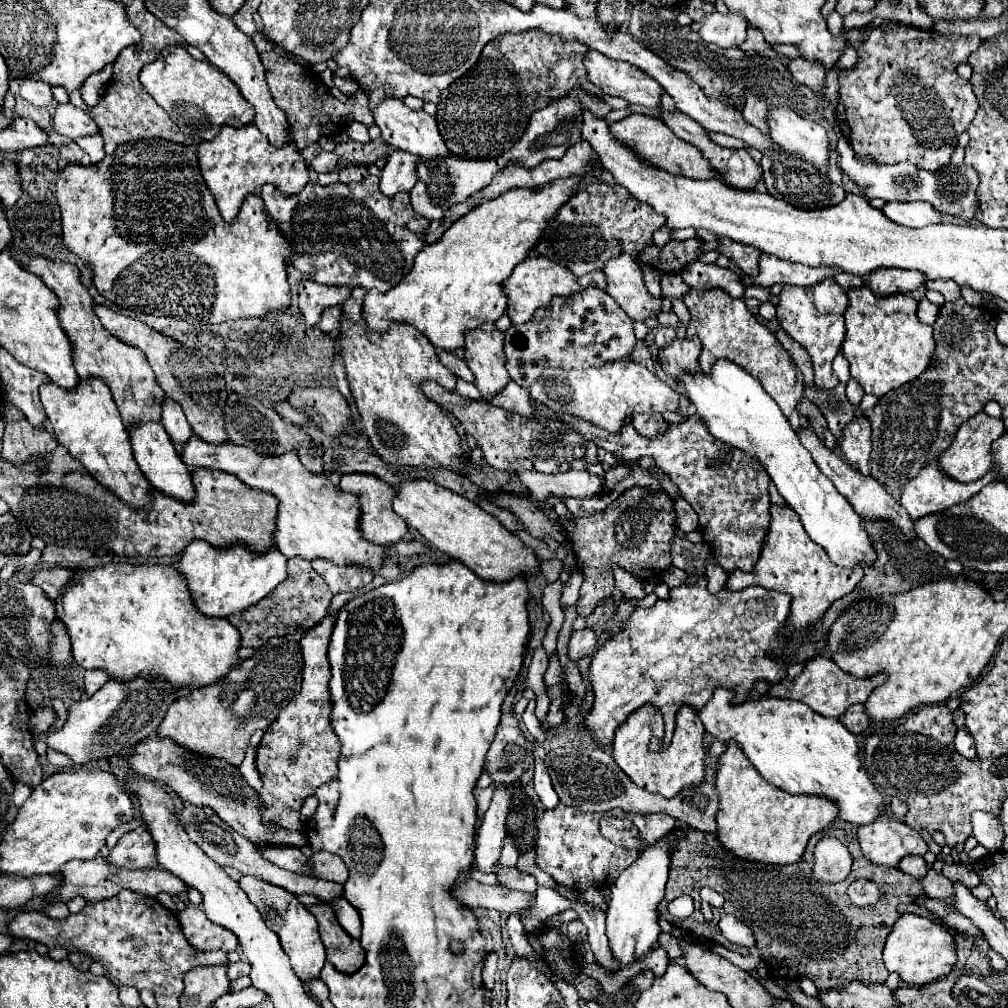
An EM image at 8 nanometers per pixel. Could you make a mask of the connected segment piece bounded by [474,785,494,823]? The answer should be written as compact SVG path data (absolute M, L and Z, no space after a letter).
M490 785L490 787L486 787L486 789L474 789L476 807L478 807L478 823L482 821L482 815L486 813L486 809L488 809L488 805L490 805L492 793L494 793L494 785Z

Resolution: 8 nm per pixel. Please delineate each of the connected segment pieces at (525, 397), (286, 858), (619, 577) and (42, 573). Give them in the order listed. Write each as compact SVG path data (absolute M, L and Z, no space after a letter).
M510 381L508 387L504 387L500 393L490 397L488 403L496 405L496 407L502 407L502 409L506 409L510 413L520 413L520 415L526 415L526 417L534 415L528 389L516 385L514 381Z
M264 847L260 853L278 867L310 875L310 871L306 871L306 855L302 855L302 851L296 847Z
M612 567L614 571L614 579L616 579L616 587L620 587L620 591L630 597L630 599L640 599L646 593L642 591L642 581L630 573L626 573L626 569L622 567Z
M54 567L54 569L34 569L30 575L30 583L38 585L40 589L44 589L44 593L54 601L64 585L70 581L72 571L64 569L64 567Z

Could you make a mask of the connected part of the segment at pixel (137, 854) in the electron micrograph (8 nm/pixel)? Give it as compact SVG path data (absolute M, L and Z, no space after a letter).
M144 825L136 827L134 831L128 831L120 837L118 845L110 851L108 861L118 867L130 867L130 869L144 869L144 867L156 867L156 843L150 839L150 833Z

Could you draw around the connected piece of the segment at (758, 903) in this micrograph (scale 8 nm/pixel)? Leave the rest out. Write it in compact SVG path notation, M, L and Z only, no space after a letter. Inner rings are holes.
M676 829L668 835L670 843L670 877L666 883L664 901L658 905L658 911L676 927L696 933L704 939L712 939L724 945L730 951L738 951L748 955L748 949L736 947L726 937L722 937L718 929L718 921L722 913L732 913L736 919L744 921L752 927L756 935L756 945L768 971L774 979L796 979L810 977L820 991L830 987L846 985L854 979L862 983L884 983L888 977L886 965L882 963L882 947L886 937L890 935L894 923L898 921L896 907L900 903L912 903L916 897L924 897L922 887L916 883L912 875L902 873L898 867L874 867L870 859L866 859L858 847L856 835L852 831L828 829L826 833L816 833L806 847L806 855L794 865L766 865L758 861L738 859L724 847L720 847L718 837L714 833L702 833L698 829ZM832 835L842 839L842 843L850 849L854 865L842 883L822 885L812 879L814 865L814 845L820 837ZM852 877L870 877L876 881L886 897L880 899L874 907L856 907L850 903L846 895ZM710 887L724 895L724 907L714 913L712 921L706 921L700 913L700 889ZM678 895L690 895L694 899L694 913L688 919L676 919L668 913L668 903Z

